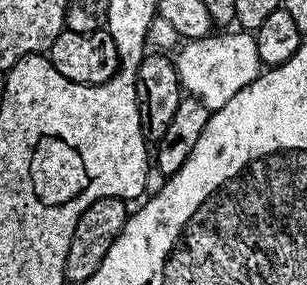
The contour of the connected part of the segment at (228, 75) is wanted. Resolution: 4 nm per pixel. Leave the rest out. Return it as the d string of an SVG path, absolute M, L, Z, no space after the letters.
M230 30L234 31L228 32L227 35L211 33L202 39L183 42L176 55L178 80L193 98L202 99L211 112L228 105L228 101L232 101L232 97L236 97L240 89L258 78L264 67L258 52L257 38L248 31Z

